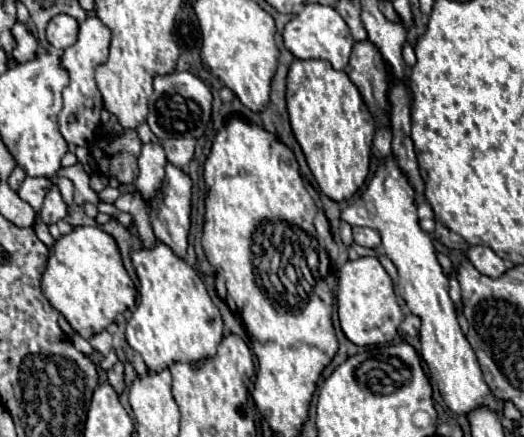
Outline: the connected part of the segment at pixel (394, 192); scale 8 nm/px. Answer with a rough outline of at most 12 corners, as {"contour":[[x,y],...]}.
{"contour":[[391,156],[341,212],[379,230],[453,414],[503,402],[457,324],[415,190]]}

